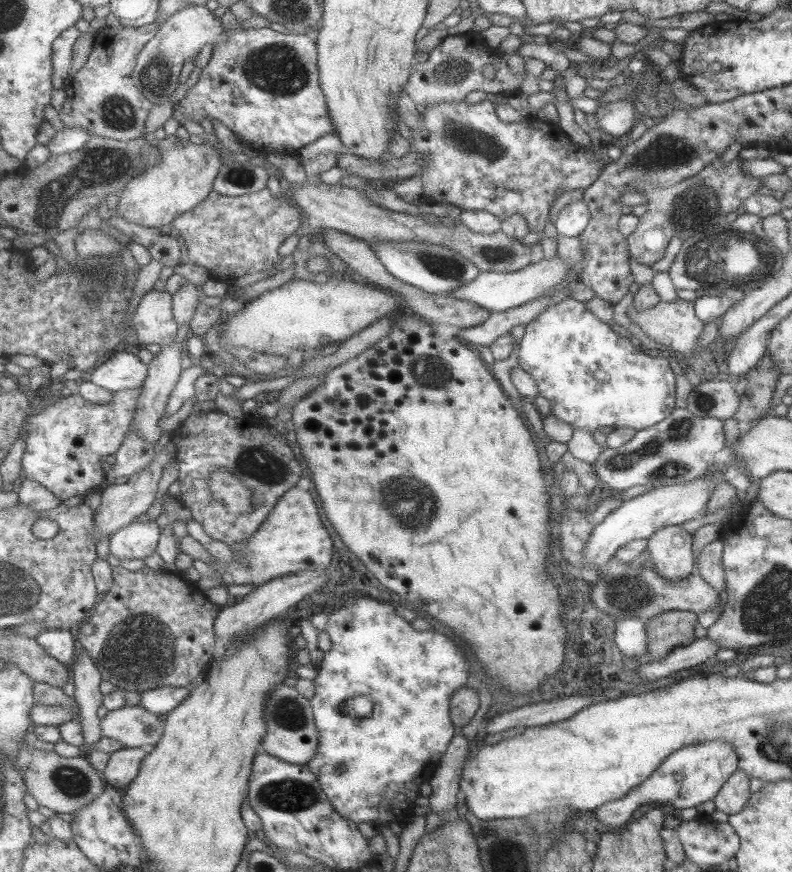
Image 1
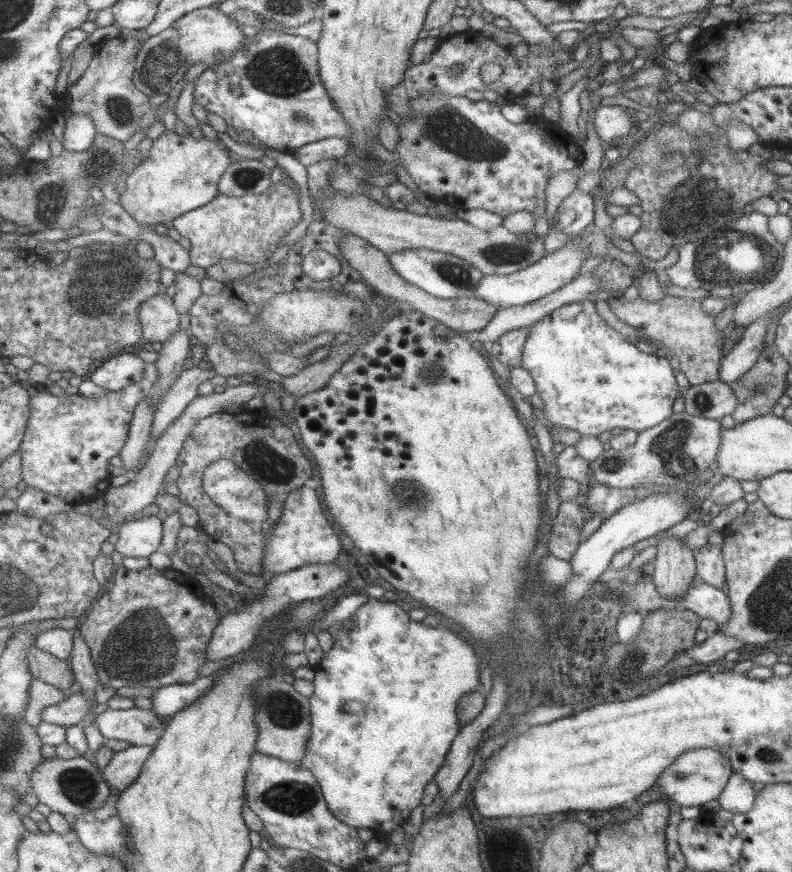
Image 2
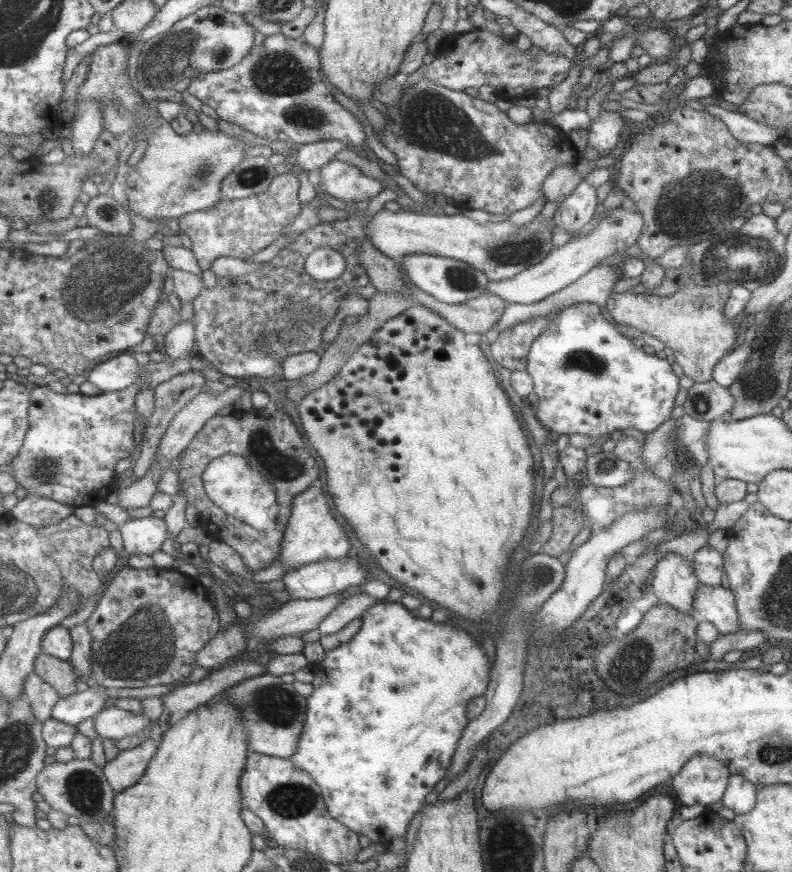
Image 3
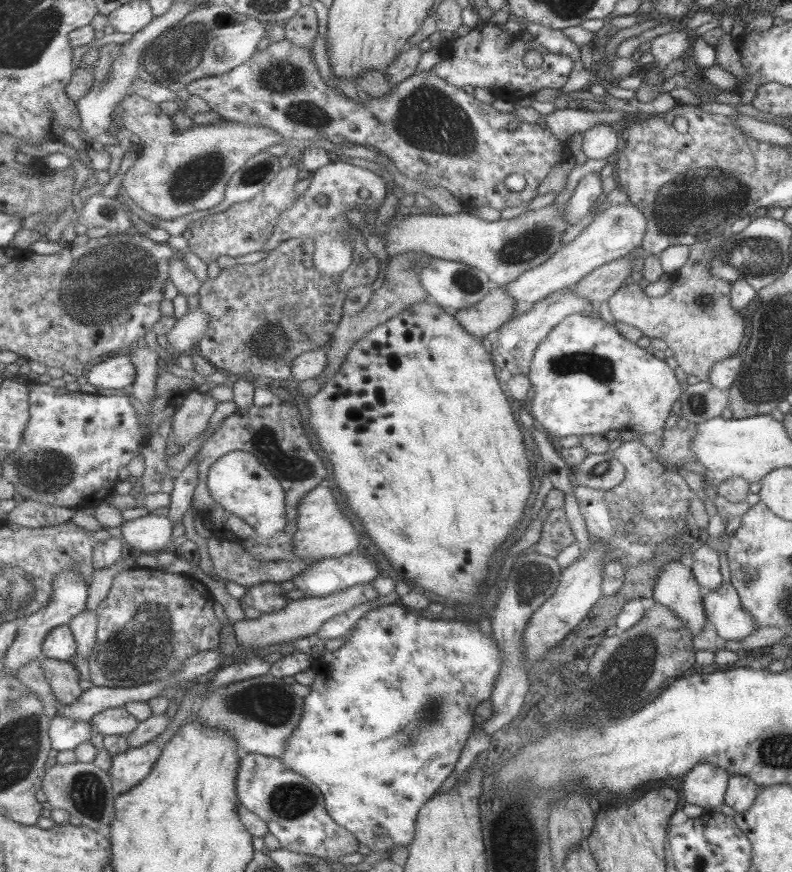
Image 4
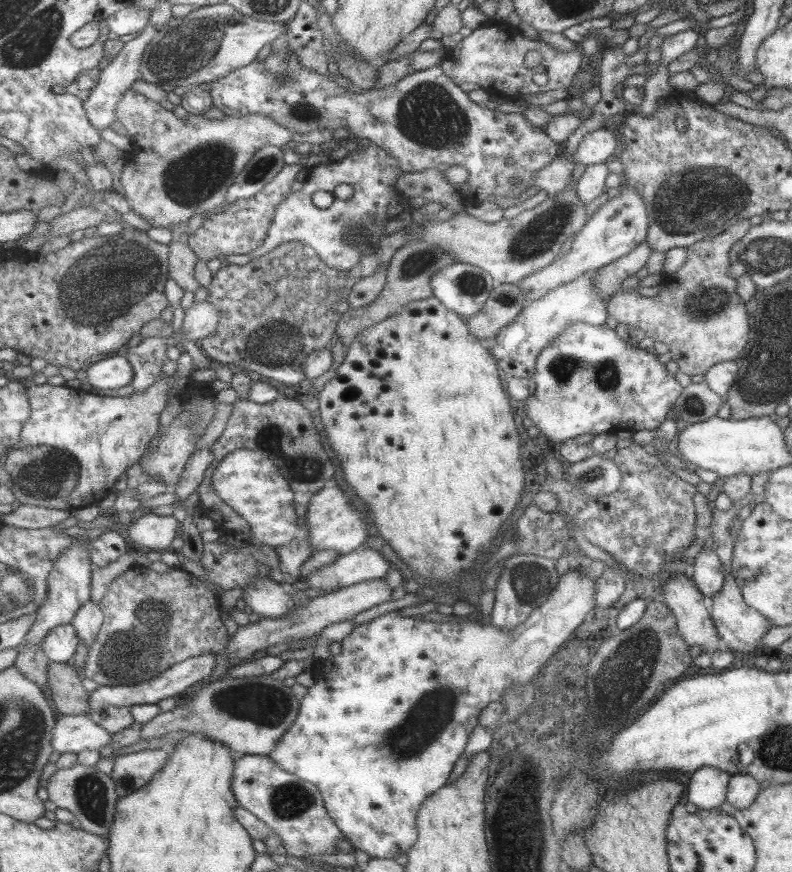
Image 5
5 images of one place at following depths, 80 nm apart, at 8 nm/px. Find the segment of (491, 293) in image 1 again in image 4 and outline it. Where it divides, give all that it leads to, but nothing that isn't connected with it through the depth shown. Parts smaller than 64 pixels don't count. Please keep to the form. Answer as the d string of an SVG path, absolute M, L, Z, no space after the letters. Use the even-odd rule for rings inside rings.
M630 202L611 204L610 207L593 217L593 220L573 240L559 246L551 258L525 271L517 277L517 280L503 287L523 306L543 300L552 292L572 286L594 268L610 260L619 259L631 248L640 246L645 227L645 217L635 208L635 205Z

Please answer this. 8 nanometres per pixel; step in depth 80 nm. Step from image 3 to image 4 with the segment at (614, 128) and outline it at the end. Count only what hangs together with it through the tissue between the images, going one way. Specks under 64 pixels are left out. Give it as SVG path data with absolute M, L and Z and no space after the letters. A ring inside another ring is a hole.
M597 123L583 133L582 151L586 158L602 159L615 152L617 134L610 124Z

